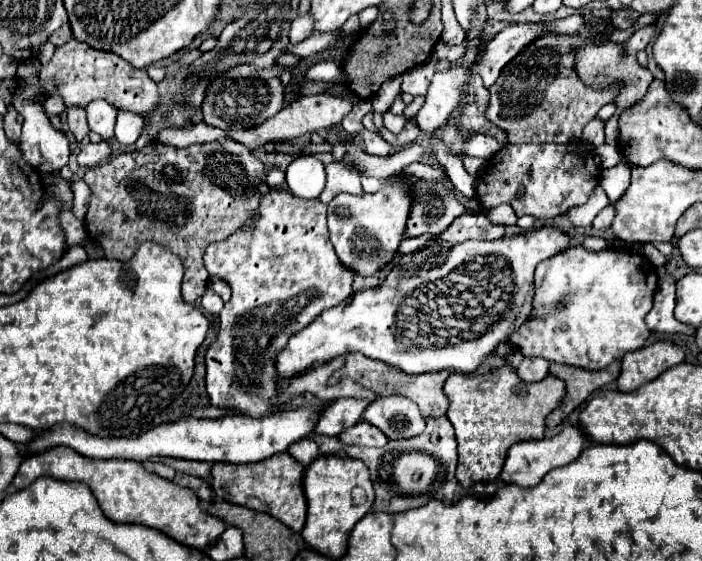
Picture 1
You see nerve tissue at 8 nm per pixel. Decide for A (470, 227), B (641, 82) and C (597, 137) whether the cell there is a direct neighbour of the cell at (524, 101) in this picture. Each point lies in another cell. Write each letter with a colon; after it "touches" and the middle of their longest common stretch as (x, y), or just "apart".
A: apart
B: touches (593, 84)
C: touches (584, 126)

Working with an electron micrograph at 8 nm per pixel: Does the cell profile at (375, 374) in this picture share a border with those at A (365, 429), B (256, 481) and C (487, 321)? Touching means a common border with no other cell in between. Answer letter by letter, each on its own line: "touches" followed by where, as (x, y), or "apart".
A: apart
B: apart
C: touches (395, 366)

